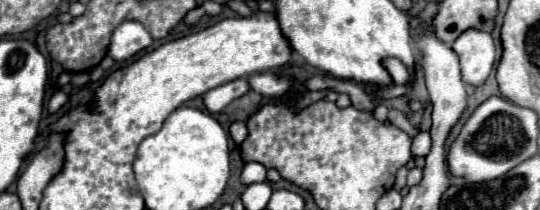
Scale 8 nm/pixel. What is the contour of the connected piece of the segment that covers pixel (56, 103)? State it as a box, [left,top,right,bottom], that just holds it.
[48,89,68,113]

